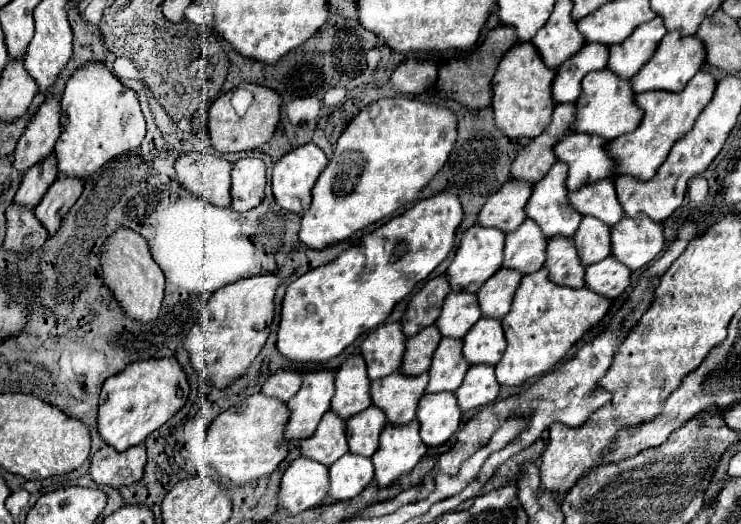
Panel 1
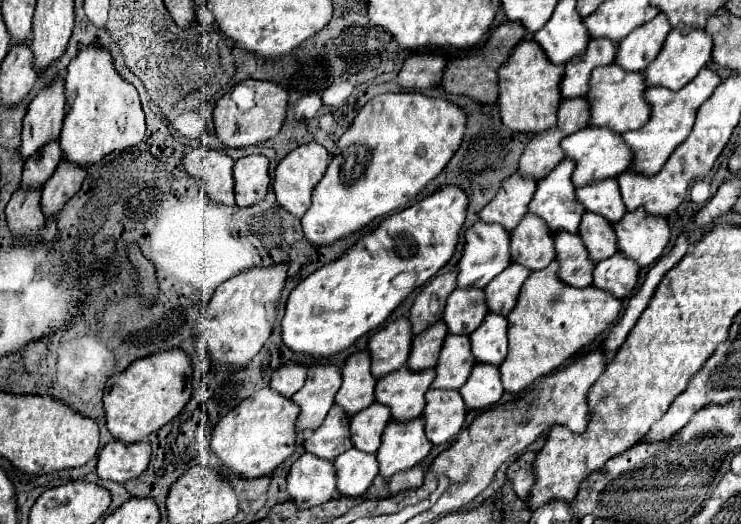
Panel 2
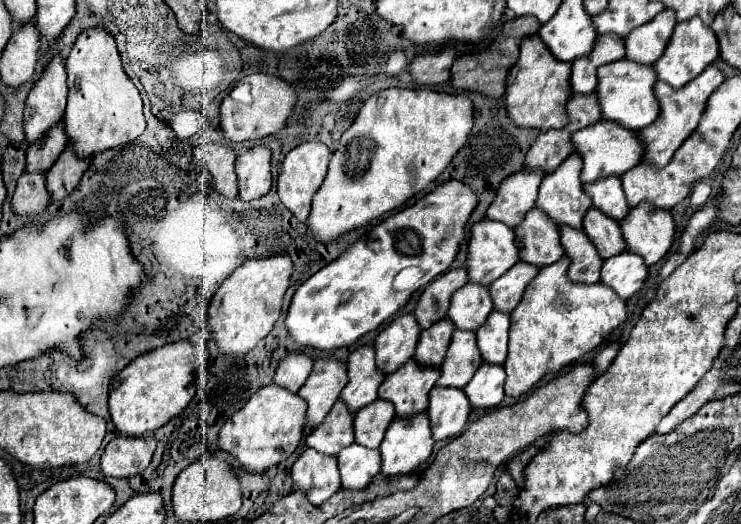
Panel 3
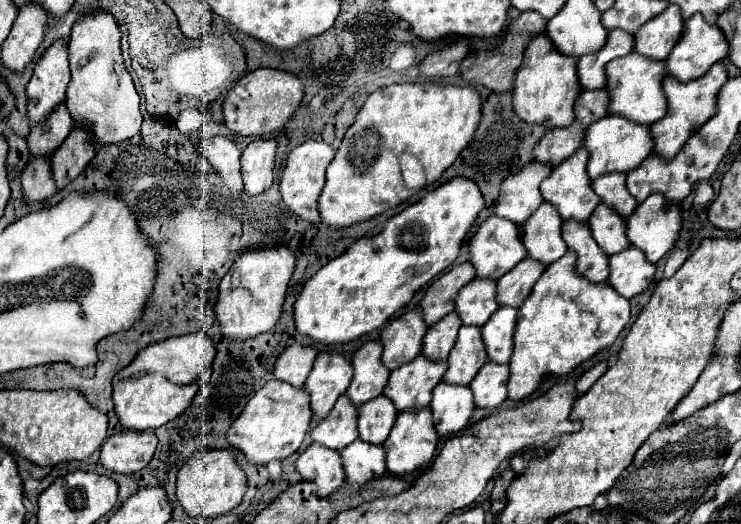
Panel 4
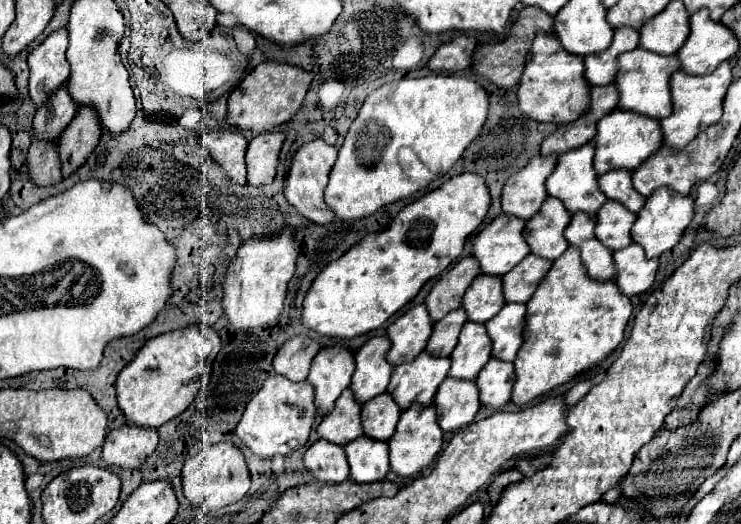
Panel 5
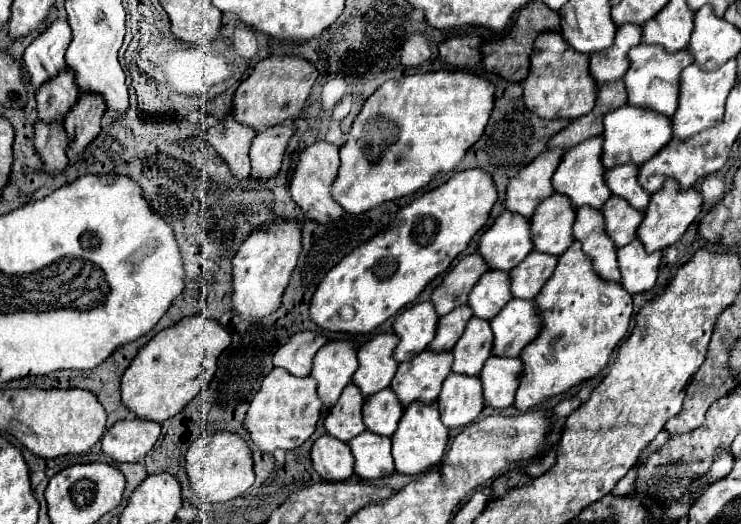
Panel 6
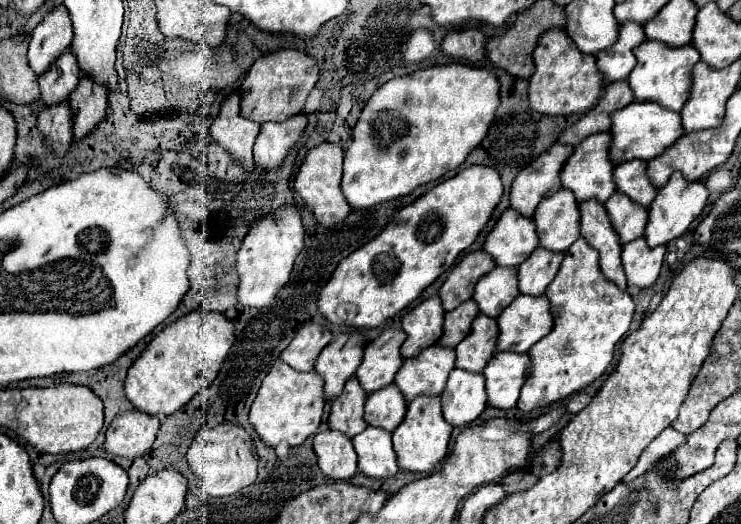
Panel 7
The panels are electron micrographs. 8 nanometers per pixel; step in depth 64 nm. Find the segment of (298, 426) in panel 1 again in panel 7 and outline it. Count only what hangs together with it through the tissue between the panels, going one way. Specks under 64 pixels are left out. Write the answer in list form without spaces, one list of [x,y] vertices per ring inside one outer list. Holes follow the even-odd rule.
[[[342,334],[334,338],[316,358],[314,370],[324,380],[326,400],[336,400],[350,376],[354,376],[360,366],[364,350],[364,336]]]

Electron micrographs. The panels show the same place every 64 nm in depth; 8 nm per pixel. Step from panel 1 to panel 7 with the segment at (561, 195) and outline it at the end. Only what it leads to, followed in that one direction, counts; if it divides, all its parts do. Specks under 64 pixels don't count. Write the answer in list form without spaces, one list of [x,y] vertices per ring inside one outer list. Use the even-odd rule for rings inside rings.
[[[600,132],[596,136],[588,136],[584,144],[576,146],[574,152],[568,156],[566,164],[560,170],[560,184],[562,188],[570,190],[576,196],[576,202],[586,202],[586,200],[598,200],[604,204],[614,192],[616,186],[612,182],[612,162],[608,160],[608,146],[610,146],[610,134]]]

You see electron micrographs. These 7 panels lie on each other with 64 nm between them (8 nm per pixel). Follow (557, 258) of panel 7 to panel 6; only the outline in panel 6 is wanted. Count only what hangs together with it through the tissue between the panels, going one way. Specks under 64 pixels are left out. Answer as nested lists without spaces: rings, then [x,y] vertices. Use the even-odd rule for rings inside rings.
[[[530,252],[526,260],[522,260],[516,268],[512,268],[510,276],[510,292],[512,298],[522,298],[522,300],[532,300],[544,282],[552,276],[556,268],[558,258],[540,254],[540,252]]]

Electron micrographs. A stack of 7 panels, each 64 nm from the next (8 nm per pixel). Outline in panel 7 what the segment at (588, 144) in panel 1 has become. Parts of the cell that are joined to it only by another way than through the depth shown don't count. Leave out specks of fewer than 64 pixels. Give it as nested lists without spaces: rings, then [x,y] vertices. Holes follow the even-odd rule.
[[[632,102],[632,104],[628,104],[628,108],[620,108],[620,112],[612,114],[612,128],[610,128],[612,140],[610,140],[610,148],[608,148],[610,162],[612,164],[622,164],[628,160],[648,162],[650,158],[660,156],[682,134],[684,132],[680,128],[678,112],[670,112],[662,106],[658,106],[656,102],[648,102],[648,104]]]

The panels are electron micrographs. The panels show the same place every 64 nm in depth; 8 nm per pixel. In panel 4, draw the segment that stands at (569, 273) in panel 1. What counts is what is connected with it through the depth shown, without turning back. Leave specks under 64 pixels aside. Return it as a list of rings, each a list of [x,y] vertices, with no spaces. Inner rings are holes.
[[[568,220],[562,224],[562,238],[566,246],[576,252],[576,272],[590,282],[604,282],[608,278],[608,256],[600,250],[590,234],[588,224]]]

